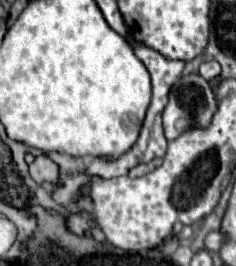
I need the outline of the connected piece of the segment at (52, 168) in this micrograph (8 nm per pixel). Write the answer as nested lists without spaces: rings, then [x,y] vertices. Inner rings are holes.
[[[45,154],[35,158],[35,162],[29,166],[29,174],[31,174],[31,178],[37,184],[43,184],[43,182],[57,184],[59,182],[59,168],[57,168],[57,164],[53,160],[49,160]]]

